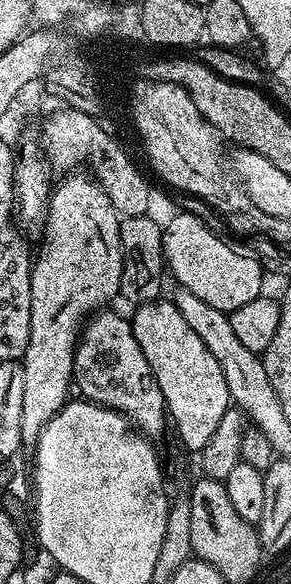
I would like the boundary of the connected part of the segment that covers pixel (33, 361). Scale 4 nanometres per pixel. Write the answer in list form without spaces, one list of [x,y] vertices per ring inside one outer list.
[[[71,171],[66,174],[67,177],[63,182],[56,184],[51,190],[51,196],[47,199],[47,212],[45,220],[42,222],[43,242],[39,245],[39,253],[34,254],[31,262],[31,282],[29,283],[29,291],[31,292],[31,306],[29,307],[29,347],[25,347],[25,355],[21,359],[23,366],[23,378],[25,379],[25,392],[21,395],[21,439],[23,445],[34,447],[39,441],[39,436],[44,427],[49,423],[49,419],[53,417],[66,405],[69,400],[67,388],[70,390],[73,385],[73,363],[75,362],[75,346],[79,339],[79,334],[85,322],[96,311],[102,310],[106,301],[116,300],[119,297],[119,284],[121,283],[121,271],[123,270],[123,256],[121,255],[121,235],[119,234],[120,216],[115,212],[113,203],[109,199],[109,195],[103,190],[103,186],[95,180],[94,176],[83,174],[83,171]]]

